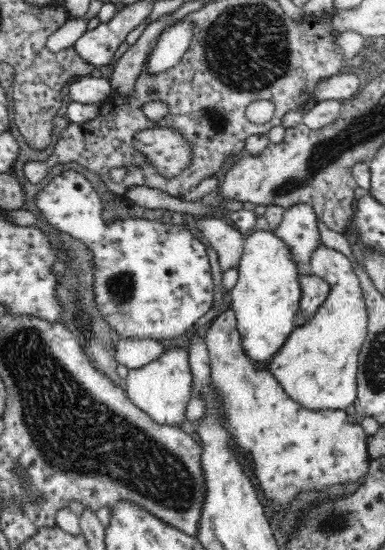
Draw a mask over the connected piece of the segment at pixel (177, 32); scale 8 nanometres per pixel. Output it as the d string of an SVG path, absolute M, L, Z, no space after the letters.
M176 21L163 29L150 51L146 62L148 70L159 76L167 68L176 65L189 48L192 38L193 25L185 21Z

